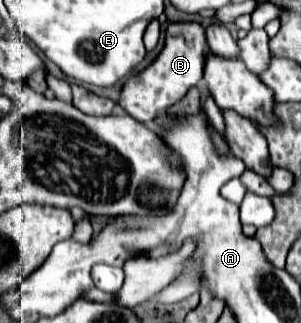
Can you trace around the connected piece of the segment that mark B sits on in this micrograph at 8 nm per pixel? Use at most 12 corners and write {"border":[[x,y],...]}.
{"border":[[172,23],[118,105],[154,121],[202,81],[202,25]]}

